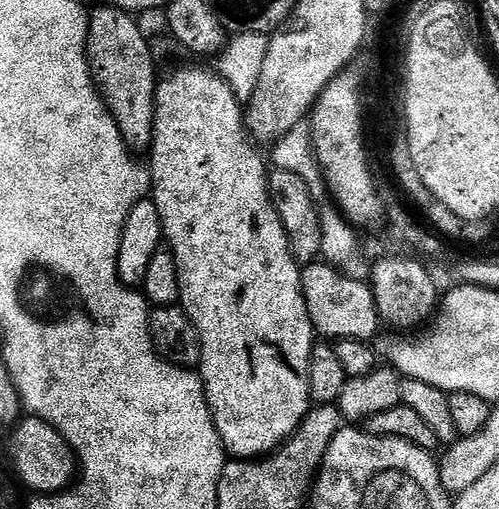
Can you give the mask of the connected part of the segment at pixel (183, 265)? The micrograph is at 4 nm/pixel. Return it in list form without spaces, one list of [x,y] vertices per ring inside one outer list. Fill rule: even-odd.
[[[179,67],[179,68],[177,68],[177,69],[176,69],[176,71],[171,71],[171,72],[169,72],[169,73],[168,73],[168,75],[167,75],[167,76],[165,76],[165,77],[164,77],[164,79],[163,79],[163,76],[162,76],[162,78],[160,78],[160,79],[159,79],[159,80],[158,80],[158,82],[156,82],[156,84],[155,84],[155,136],[154,136],[154,137],[153,137],[153,141],[152,141],[152,142],[151,142],[151,150],[150,150],[150,152],[149,152],[149,158],[151,158],[151,163],[150,163],[150,162],[149,162],[149,170],[150,170],[150,173],[151,173],[151,190],[150,190],[150,194],[151,194],[151,195],[152,195],[152,196],[153,196],[153,198],[154,198],[154,201],[155,201],[155,204],[156,204],[156,205],[157,205],[157,213],[161,213],[161,225],[162,225],[162,226],[163,226],[163,237],[164,237],[164,240],[165,240],[165,243],[166,243],[166,246],[168,246],[168,247],[170,247],[170,248],[171,248],[171,250],[172,250],[172,251],[174,251],[174,252],[175,252],[175,260],[176,260],[176,261],[177,261],[177,271],[178,271],[178,273],[179,273],[179,303],[180,303],[180,304],[181,304],[181,306],[182,306],[182,308],[183,308],[183,312],[184,312],[184,313],[185,313],[185,314],[186,314],[186,315],[187,315],[187,316],[188,316],[188,317],[189,317],[189,318],[191,318],[191,320],[192,320],[192,321],[193,321],[193,325],[194,325],[194,326],[195,326],[195,328],[196,328],[196,329],[197,329],[197,333],[198,333],[198,334],[199,334],[199,336],[200,336],[200,337],[201,337],[201,341],[202,341],[202,342],[203,342],[203,348],[202,348],[202,349],[201,349],[201,361],[200,361],[200,362],[199,362],[199,366],[198,366],[198,368],[197,368],[197,371],[198,371],[198,374],[199,374],[199,375],[200,375],[200,376],[201,376],[201,378],[202,378],[202,381],[203,381],[203,391],[204,391],[204,393],[206,393],[206,394],[207,394],[207,404],[208,404],[208,405],[210,405],[210,406],[211,406],[211,412],[212,412],[212,413],[213,413],[213,421],[214,421],[214,422],[215,422],[215,424],[216,424],[216,425],[217,425],[217,433],[218,433],[218,434],[219,434],[219,436],[220,436],[220,437],[221,437],[221,441],[222,441],[222,442],[223,442],[223,450],[224,450],[224,451],[226,451],[226,452],[227,452],[227,454],[228,454],[228,456],[231,456],[231,457],[234,457],[234,458],[235,458],[235,459],[249,459],[249,460],[252,460],[252,461],[255,461],[255,460],[258,460],[258,459],[259,459],[259,458],[260,458],[260,457],[266,457],[266,456],[268,456],[268,455],[270,455],[270,454],[271,454],[271,452],[273,452],[273,451],[278,451],[278,450],[279,450],[279,448],[280,448],[280,447],[282,447],[282,446],[284,446],[284,444],[286,444],[286,443],[287,443],[287,442],[288,442],[288,440],[290,440],[290,437],[291,437],[291,435],[292,435],[292,434],[293,434],[293,432],[295,432],[295,430],[296,430],[296,429],[298,429],[298,428],[299,428],[299,426],[301,426],[301,424],[303,424],[303,418],[305,418],[305,417],[306,417],[306,416],[307,416],[307,414],[309,414],[309,412],[310,412],[310,411],[311,411],[311,410],[312,410],[312,407],[313,407],[313,404],[312,404],[312,402],[311,402],[311,394],[310,394],[310,393],[309,393],[309,361],[310,361],[310,360],[311,360],[311,351],[312,351],[312,350],[313,350],[313,349],[314,349],[314,347],[315,347],[315,344],[316,344],[316,342],[317,342],[317,336],[315,336],[315,335],[317,335],[317,329],[316,329],[316,328],[315,328],[315,327],[314,327],[314,326],[313,326],[313,324],[311,324],[311,318],[310,318],[310,317],[309,317],[309,309],[308,309],[308,308],[307,308],[307,306],[306,306],[306,305],[305,305],[305,297],[304,297],[304,296],[303,296],[303,273],[302,273],[302,270],[301,270],[301,267],[300,267],[300,264],[298,264],[298,263],[296,263],[296,261],[295,261],[295,258],[294,258],[294,257],[293,257],[293,253],[292,253],[292,252],[291,252],[291,250],[290,250],[290,249],[289,249],[289,237],[288,237],[288,236],[287,236],[287,234],[286,234],[286,233],[285,233],[285,229],[284,229],[284,228],[283,228],[283,226],[282,226],[282,225],[281,225],[281,217],[277,217],[277,209],[273,209],[273,205],[272,205],[272,204],[271,204],[271,198],[270,198],[270,197],[269,197],[269,189],[268,189],[268,188],[267,188],[267,177],[268,177],[268,174],[269,174],[269,167],[268,167],[268,164],[267,164],[267,163],[266,163],[266,162],[265,162],[265,159],[264,159],[264,163],[265,163],[265,164],[263,164],[263,159],[262,159],[262,157],[261,157],[261,156],[259,156],[259,151],[258,151],[258,150],[259,150],[259,151],[260,151],[260,148],[259,148],[259,147],[258,147],[258,146],[256,146],[256,144],[255,144],[255,143],[254,143],[254,142],[253,142],[253,140],[252,140],[252,138],[251,138],[251,136],[250,136],[250,134],[249,134],[249,132],[248,132],[248,129],[247,129],[247,124],[246,124],[246,122],[245,122],[245,107],[244,107],[244,104],[243,104],[243,103],[242,103],[242,102],[241,102],[241,101],[240,101],[240,99],[239,99],[239,98],[237,98],[237,96],[235,96],[235,94],[234,94],[234,93],[233,93],[233,89],[232,89],[232,88],[231,88],[231,86],[230,86],[230,85],[229,85],[229,84],[227,84],[227,83],[226,83],[226,81],[224,81],[224,80],[223,80],[223,78],[221,78],[221,76],[219,76],[219,74],[218,74],[218,73],[216,73],[216,72],[215,72],[215,71],[214,71],[214,70],[211,70],[211,71],[206,71],[206,69],[205,69],[205,68],[203,68],[203,67]]]

